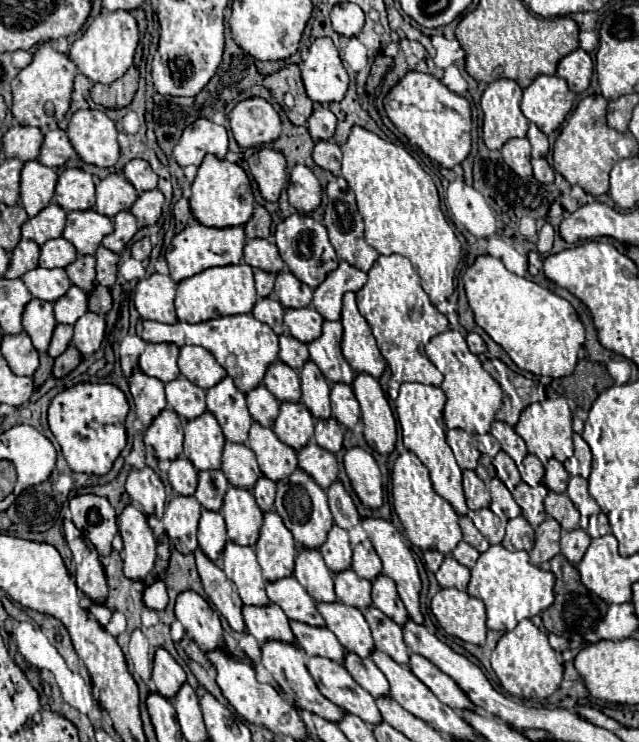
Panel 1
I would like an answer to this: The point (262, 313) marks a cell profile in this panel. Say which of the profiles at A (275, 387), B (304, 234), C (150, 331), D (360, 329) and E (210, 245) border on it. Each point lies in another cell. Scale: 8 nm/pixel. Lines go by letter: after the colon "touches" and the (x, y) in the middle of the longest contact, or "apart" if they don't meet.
A: apart
B: apart
C: touches (265, 323)
D: apart
E: apart

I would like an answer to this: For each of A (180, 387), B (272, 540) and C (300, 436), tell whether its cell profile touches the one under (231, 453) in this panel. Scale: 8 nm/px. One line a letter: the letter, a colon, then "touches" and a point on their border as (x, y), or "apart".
A: apart
B: apart
C: apart

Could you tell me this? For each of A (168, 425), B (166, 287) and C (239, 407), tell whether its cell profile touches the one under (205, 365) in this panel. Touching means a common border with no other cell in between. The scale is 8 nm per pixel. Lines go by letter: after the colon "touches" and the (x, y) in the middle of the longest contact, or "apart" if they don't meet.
A: apart
B: apart
C: touches (216, 383)

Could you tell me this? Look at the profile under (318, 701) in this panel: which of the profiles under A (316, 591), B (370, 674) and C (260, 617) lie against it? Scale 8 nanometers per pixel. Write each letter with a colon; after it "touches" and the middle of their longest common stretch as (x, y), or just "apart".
A: apart
B: apart
C: touches (280, 641)

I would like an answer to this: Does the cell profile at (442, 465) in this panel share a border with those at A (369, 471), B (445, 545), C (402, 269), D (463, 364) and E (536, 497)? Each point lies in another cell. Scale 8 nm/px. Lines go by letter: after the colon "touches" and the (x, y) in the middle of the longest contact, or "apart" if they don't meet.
A: apart
B: touches (432, 483)
C: touches (419, 383)
D: touches (444, 407)
E: apart

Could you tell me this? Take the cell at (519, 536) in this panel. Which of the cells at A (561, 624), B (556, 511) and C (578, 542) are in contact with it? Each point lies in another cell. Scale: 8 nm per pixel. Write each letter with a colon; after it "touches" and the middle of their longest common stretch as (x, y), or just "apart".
A: apart
B: apart
C: apart

